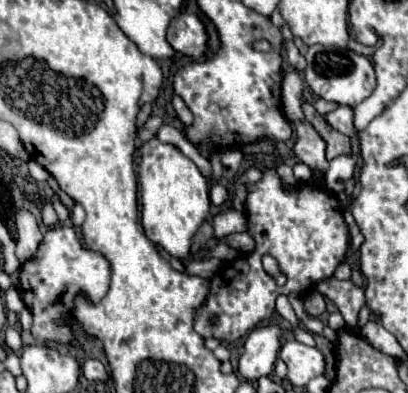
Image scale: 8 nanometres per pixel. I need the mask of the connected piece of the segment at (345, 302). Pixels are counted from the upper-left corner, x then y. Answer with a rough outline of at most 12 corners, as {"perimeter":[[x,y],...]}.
{"perimeter":[[332,277],[317,283],[345,323],[359,327],[363,288]]}

